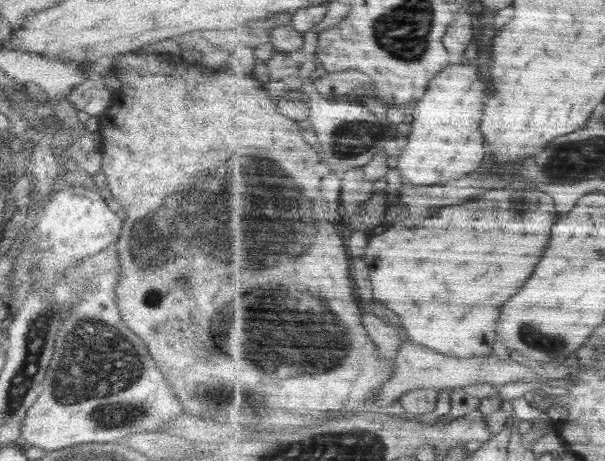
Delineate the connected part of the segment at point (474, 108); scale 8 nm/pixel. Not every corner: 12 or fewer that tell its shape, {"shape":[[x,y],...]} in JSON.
{"shape":[[448,67],[422,101],[398,167],[438,185],[476,171],[488,85]]}

